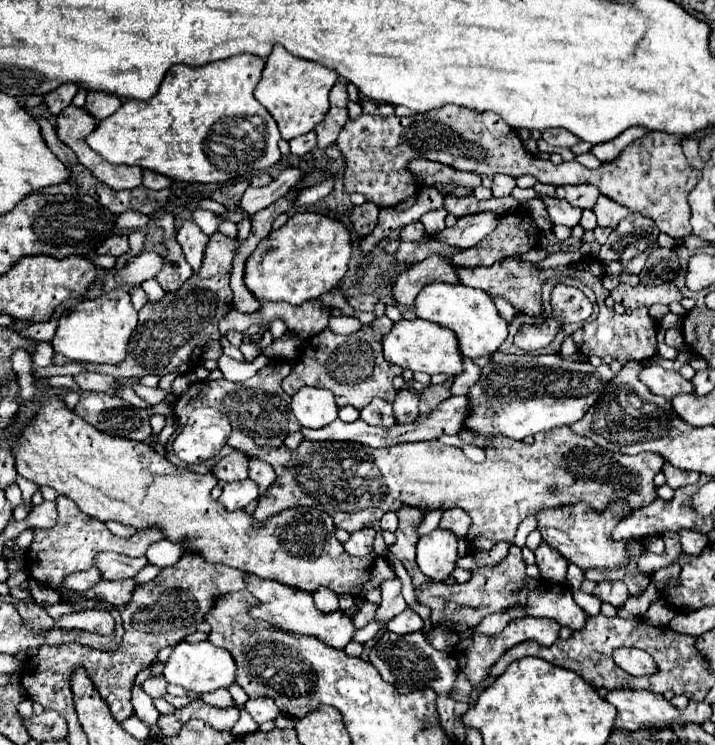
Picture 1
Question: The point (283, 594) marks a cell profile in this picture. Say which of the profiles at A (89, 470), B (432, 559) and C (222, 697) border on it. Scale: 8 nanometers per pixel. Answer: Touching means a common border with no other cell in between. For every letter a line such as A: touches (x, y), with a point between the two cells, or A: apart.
A: touches (279, 581)
B: apart
C: apart

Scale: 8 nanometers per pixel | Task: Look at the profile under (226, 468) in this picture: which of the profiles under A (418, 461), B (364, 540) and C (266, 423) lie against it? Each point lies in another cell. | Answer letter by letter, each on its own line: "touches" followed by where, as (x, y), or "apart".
A: touches (242, 453)
B: apart
C: apart

